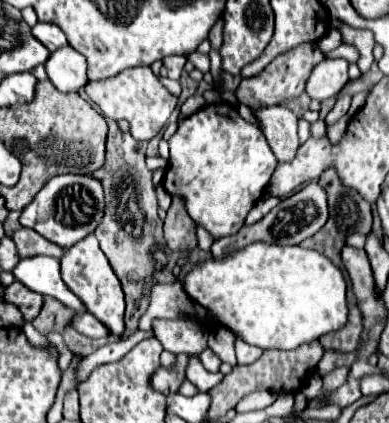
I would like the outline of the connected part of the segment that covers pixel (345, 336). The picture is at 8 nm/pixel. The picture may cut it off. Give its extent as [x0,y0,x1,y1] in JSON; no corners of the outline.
[320,300,362,352]

